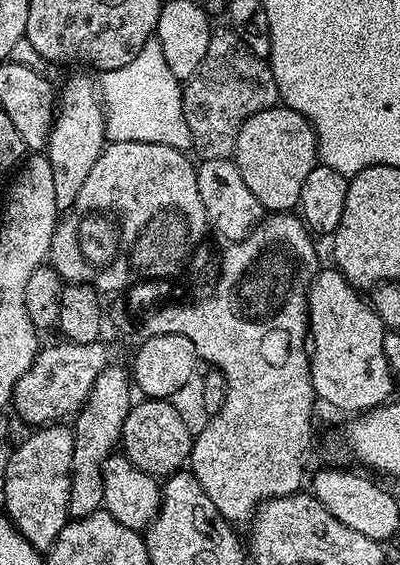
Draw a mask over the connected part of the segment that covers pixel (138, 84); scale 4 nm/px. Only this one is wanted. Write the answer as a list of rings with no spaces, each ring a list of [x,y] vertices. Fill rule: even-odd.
[[[151,39],[141,46],[141,54],[117,70],[98,77],[97,87],[107,117],[107,139],[117,142],[149,142],[180,150],[192,147],[189,126],[183,113],[183,84],[165,62],[161,42]]]

